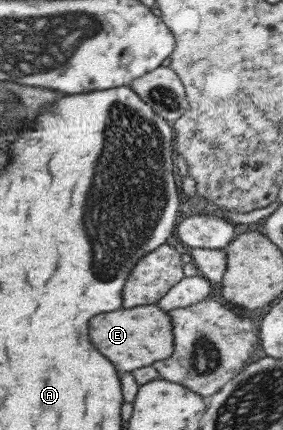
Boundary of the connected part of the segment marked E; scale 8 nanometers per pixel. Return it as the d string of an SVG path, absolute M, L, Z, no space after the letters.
M142 305L132 310L118 310L110 314L98 314L90 322L90 336L94 346L102 350L118 370L132 372L146 366L152 366L156 360L164 360L172 354L173 332L172 319L158 305Z

